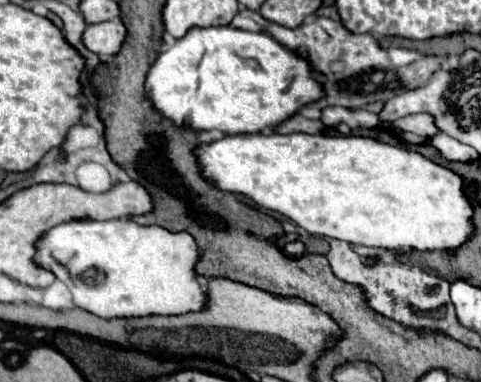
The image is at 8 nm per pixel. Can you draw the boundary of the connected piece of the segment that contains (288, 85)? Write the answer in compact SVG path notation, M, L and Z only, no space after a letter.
M232 26L192 28L172 48L160 52L146 78L146 94L174 124L190 126L194 130L224 130L228 134L262 132L296 114L302 106L322 98L322 86L310 70L310 62L294 50L288 50L270 34L256 34L236 30Z

